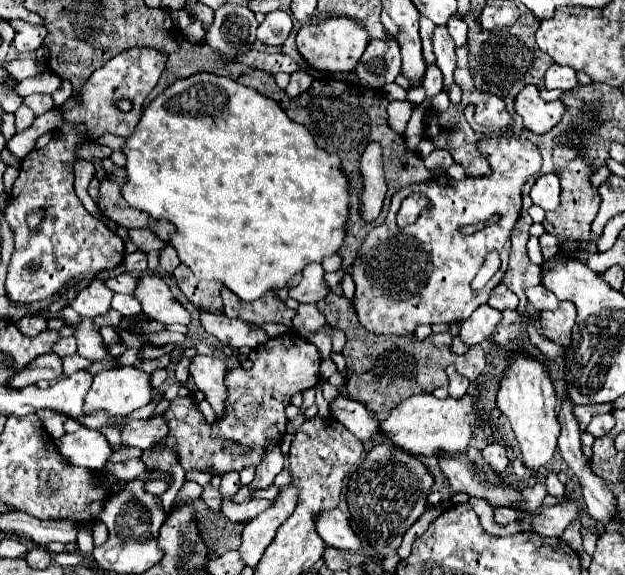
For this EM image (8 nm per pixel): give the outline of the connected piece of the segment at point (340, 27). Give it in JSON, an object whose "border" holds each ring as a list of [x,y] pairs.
{"border":[[[330,17],[314,25],[304,25],[296,35],[296,47],[300,55],[308,61],[308,65],[330,73],[352,71],[358,65],[366,45],[368,45],[368,33],[364,31],[364,27],[354,23],[354,19],[346,17]]]}

